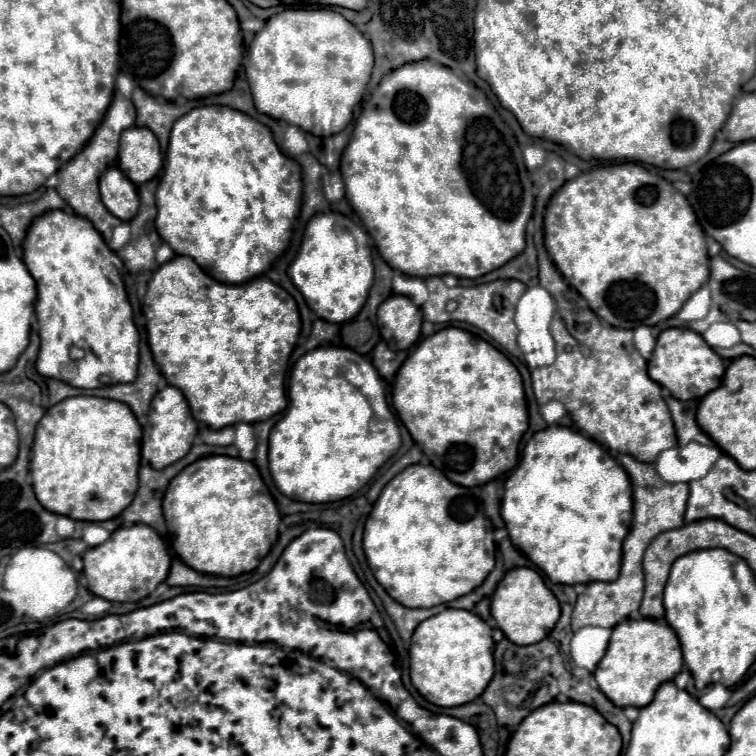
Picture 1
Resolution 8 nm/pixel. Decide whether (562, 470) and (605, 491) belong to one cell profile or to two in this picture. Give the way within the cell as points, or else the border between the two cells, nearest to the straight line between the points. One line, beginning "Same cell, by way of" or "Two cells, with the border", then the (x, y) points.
Same cell, by way of (602, 483)

